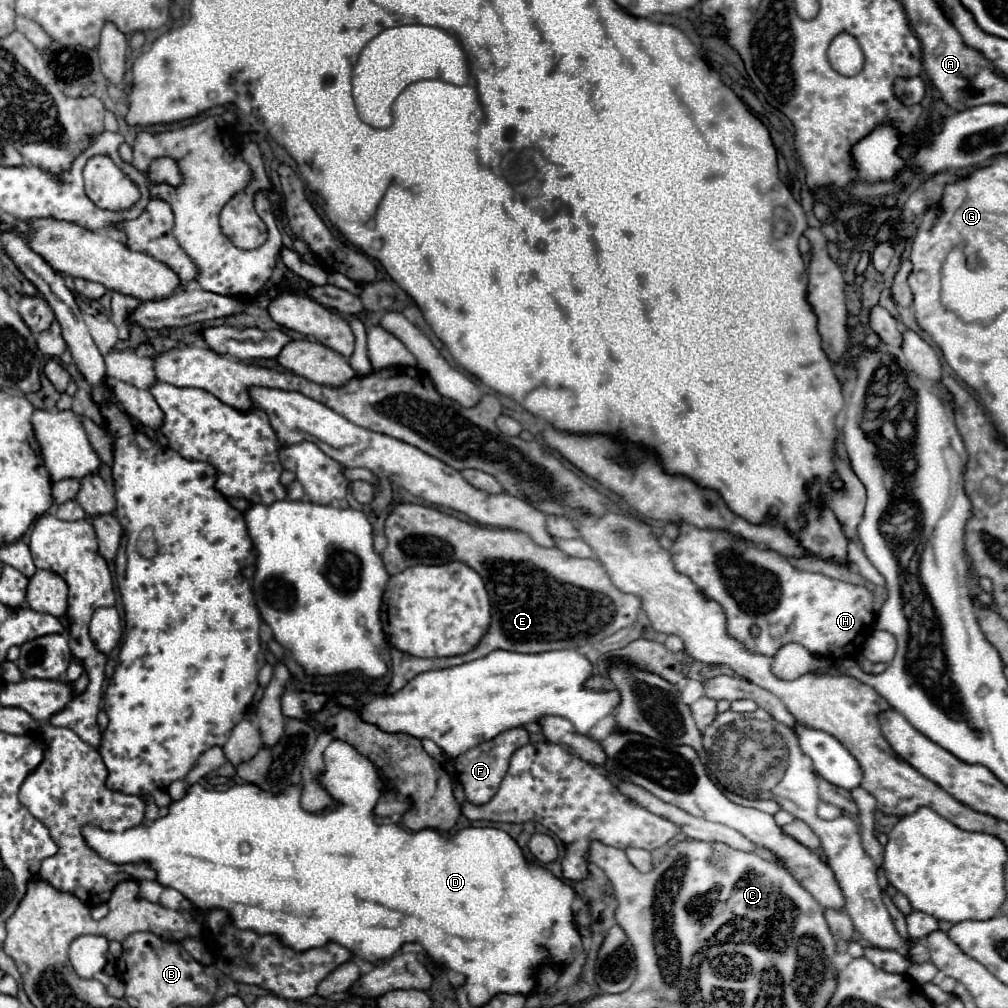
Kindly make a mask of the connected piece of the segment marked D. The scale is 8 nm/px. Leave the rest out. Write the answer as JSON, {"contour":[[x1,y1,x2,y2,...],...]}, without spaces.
{"contour":[[332,741,328,745,328,749,324,751,324,775,318,777,320,783,326,787,326,791,340,803,338,809,328,809,324,815,314,815,314,813,306,813,304,809,300,809,300,787,288,787,286,791,282,791,280,795,272,795,272,793,264,793,254,785,234,785,228,791,208,791,202,785,192,785,188,795,180,801,176,801,174,805,170,805,170,813,166,817,156,819,150,827,138,825,134,829,122,831,122,833,114,833,114,831,106,831,106,829,98,829,94,825,86,825,82,829,82,835,86,839,86,843,102,857,108,859,112,863,138,863,138,861,148,861,152,869,156,869,158,873,158,883,166,885,166,887,174,887,178,889,186,899,190,899,196,907,208,911,212,907,222,907,226,911,230,911,232,917,232,925,236,929,252,929,260,935,264,933,276,933,284,945,292,947,294,951,306,951,312,947,322,947,328,941,336,941,342,947,350,949,352,953,360,955,362,959,368,959,372,963,382,961,382,959,390,959,402,943,406,941,418,941,422,943,422,947,426,949,426,953,436,961,436,963,448,963,450,969,464,973,466,975,466,993,470,999,470,1005,474,1007,482,1007,492,995,496,993,522,993,522,995,530,995,536,987,534,981,534,971,538,965,542,963,564,963,570,965,576,955,582,951,582,937,578,935,576,927,574,927,574,917,572,917,572,909,570,903,574,899,574,891,570,885,566,885,564,881,556,879,550,871,538,867,538,865,528,865,520,847,510,839,508,833,500,831,500,829,492,829,492,827,468,827,462,829,460,833,456,833,452,839,446,839,442,833,432,831,432,829,424,829,418,833,410,833,400,825,376,825,374,823,374,815,372,809,378,801,378,797,382,795,382,781,378,777,378,771,372,767,372,763,360,755,352,745,344,743,344,741]]}

